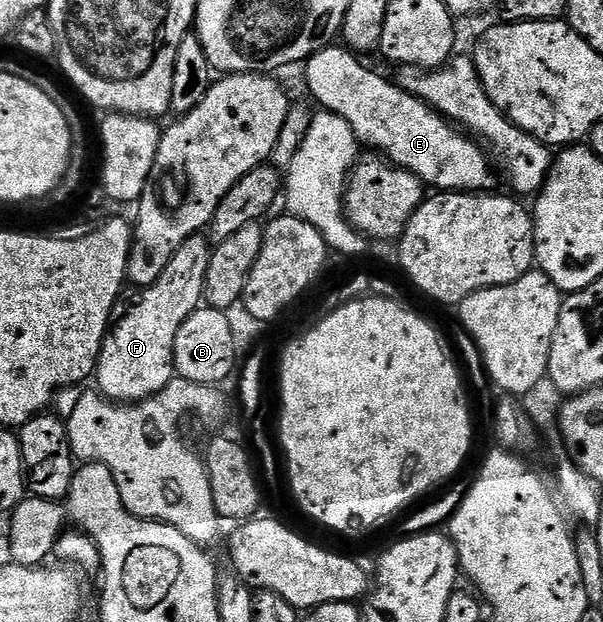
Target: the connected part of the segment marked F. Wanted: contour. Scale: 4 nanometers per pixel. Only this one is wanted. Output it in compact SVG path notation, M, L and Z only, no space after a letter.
M195 235L184 239L172 255L168 267L156 279L156 283L145 286L142 293L126 310L117 314L116 320L111 324L102 350L98 356L98 368L96 370L97 388L103 397L119 403L137 403L146 401L149 397L155 397L168 383L173 381L174 371L174 344L176 343L176 331L184 327L184 319L188 319L199 309L204 301L204 275L208 275L208 263L210 262L211 242L205 236Z

